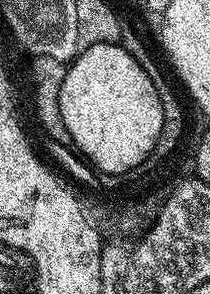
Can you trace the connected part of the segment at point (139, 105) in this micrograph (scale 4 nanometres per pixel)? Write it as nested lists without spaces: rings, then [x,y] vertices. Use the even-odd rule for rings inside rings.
[[[100,43],[98,47],[90,47],[78,58],[69,62],[64,75],[63,87],[60,88],[60,115],[68,132],[74,140],[73,148],[79,149],[82,157],[89,155],[92,163],[102,165],[110,175],[121,169],[130,170],[130,165],[145,164],[146,149],[154,145],[154,137],[158,135],[158,125],[162,125],[162,109],[158,109],[158,97],[154,97],[154,89],[150,89],[150,81],[146,81],[146,73],[139,58],[130,54],[129,48],[120,45]]]

